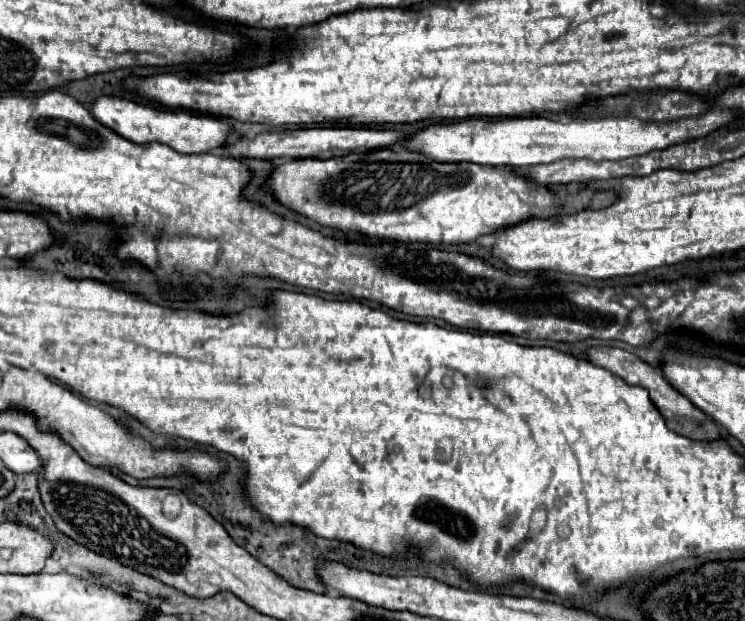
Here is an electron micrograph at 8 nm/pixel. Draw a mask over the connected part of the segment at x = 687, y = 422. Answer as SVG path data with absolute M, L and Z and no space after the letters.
M600 346L600 348L592 348L592 350L588 352L588 356L590 356L590 362L592 362L592 364L614 372L614 374L620 376L624 382L628 382L628 384L632 384L632 386L642 386L642 388L646 388L646 390L650 392L650 400L654 402L654 406L658 408L658 412L664 416L664 420L666 420L666 424L668 424L670 430L674 430L674 432L678 432L678 434L682 434L682 436L688 436L688 438L692 438L692 440L718 440L720 436L724 438L724 434L722 434L722 430L718 428L718 424L716 424L714 420L710 420L702 410L698 410L688 398L684 398L684 396L664 378L664 374L662 374L658 368L642 362L640 358L632 356L630 352L626 352L626 350L622 350L622 348Z

